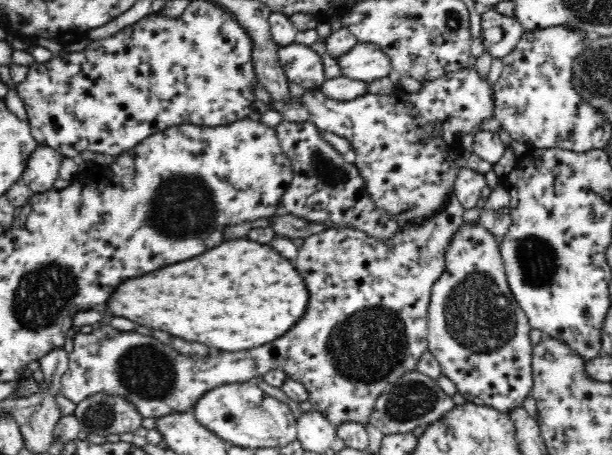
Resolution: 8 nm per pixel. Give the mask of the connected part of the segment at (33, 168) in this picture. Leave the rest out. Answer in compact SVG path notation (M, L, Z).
M38 145L36 151L30 154L21 181L35 193L44 193L54 187L59 178L63 155L53 147Z

